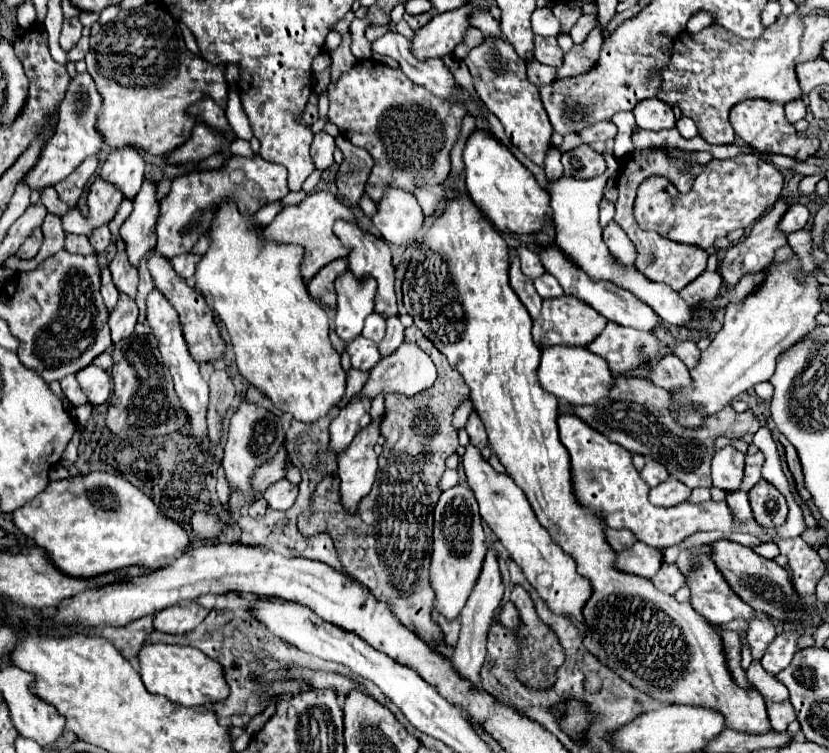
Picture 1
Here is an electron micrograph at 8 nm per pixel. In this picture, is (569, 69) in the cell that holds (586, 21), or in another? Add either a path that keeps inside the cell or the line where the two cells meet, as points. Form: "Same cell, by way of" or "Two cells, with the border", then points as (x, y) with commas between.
Two cells, with the border (575, 44), (581, 45), (582, 43), (584, 43), (584, 41), (586, 41), (586, 39), (588, 38), (588, 35), (598, 25)

